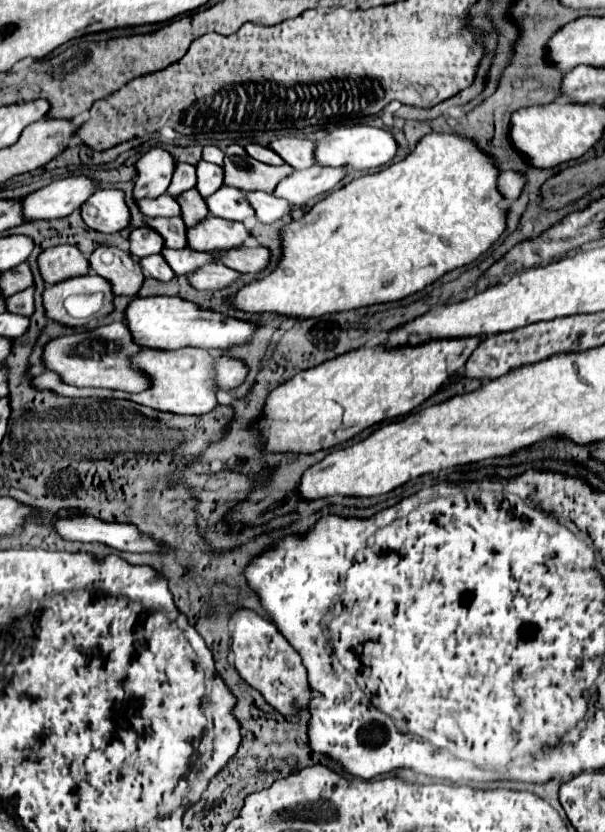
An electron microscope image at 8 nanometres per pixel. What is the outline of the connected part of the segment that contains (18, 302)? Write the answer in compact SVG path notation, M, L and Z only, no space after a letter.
M29 287L17 295L11 295L7 299L7 309L11 313L17 313L17 315L27 315L31 317L35 313L35 303L33 303L33 295L35 295L35 287Z

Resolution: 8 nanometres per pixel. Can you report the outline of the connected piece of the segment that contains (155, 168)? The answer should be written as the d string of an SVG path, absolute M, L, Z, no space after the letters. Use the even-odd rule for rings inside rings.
M153 147L137 161L137 179L135 179L135 197L159 197L167 191L173 171L175 171L175 157L163 149Z

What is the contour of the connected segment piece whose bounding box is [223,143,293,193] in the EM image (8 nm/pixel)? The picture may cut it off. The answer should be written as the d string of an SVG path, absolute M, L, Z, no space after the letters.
M237 143L227 147L223 169L225 169L225 185L233 185L243 191L265 191L265 193L273 193L273 187L277 187L277 183L285 179L285 175L293 173L293 169L287 163L275 167L249 157L247 151Z

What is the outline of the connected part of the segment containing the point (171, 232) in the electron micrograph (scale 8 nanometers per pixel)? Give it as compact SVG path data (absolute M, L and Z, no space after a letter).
M157 217L157 219L145 219L149 227L161 233L165 239L165 245L169 249L185 249L187 247L187 225L181 217Z

